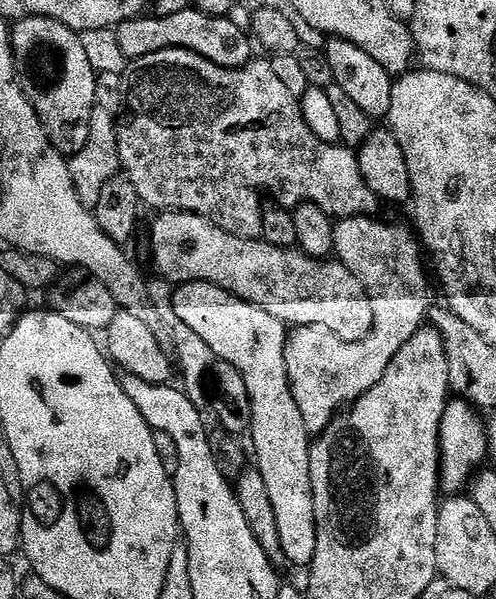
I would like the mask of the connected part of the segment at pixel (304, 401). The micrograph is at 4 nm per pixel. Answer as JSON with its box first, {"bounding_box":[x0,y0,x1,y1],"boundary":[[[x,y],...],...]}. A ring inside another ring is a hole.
{"bounding_box":[285,215,431,435],"boundary":[[[377,215],[342,217],[333,226],[336,260],[352,269],[373,304],[375,319],[369,334],[358,341],[344,341],[318,325],[298,325],[285,339],[291,395],[311,435],[322,433],[338,413],[371,391],[383,379],[383,371],[391,367],[391,359],[395,359],[399,347],[427,321],[431,302],[429,281],[421,262],[423,246],[410,226],[409,230],[405,225],[379,218]]]}

